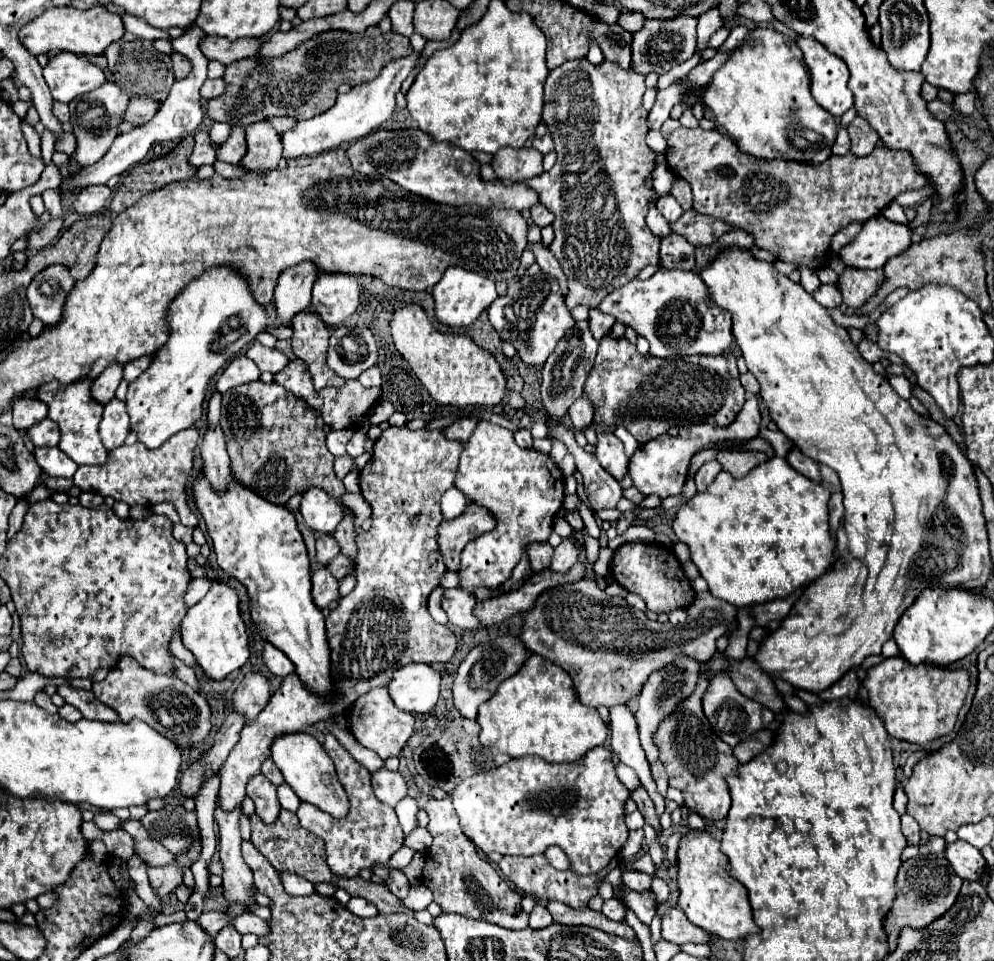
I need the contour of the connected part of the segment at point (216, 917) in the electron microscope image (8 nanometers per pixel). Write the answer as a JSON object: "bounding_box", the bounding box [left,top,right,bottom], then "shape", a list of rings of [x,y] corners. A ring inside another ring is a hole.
{"bounding_box":[197,911,229,939],"shape":[[[209,911],[209,913],[203,913],[199,919],[197,919],[199,927],[209,935],[209,939],[213,939],[219,929],[223,929],[225,925],[229,925],[229,919],[225,913],[217,913],[217,911]]]}

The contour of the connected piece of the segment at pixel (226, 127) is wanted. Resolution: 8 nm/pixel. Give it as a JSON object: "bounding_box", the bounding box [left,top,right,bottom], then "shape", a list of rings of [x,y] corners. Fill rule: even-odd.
{"bounding_box":[209,123,231,147],"shape":[[[213,123],[211,131],[209,131],[209,139],[215,147],[219,147],[223,142],[226,141],[231,132],[231,126],[228,123]]]}

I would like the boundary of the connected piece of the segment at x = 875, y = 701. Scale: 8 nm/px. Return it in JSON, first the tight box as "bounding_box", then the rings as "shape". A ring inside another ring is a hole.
{"bounding_box":[863,657,969,745],"shape":[[[889,657],[883,663],[879,663],[867,671],[863,685],[869,691],[869,705],[881,715],[885,729],[891,737],[907,741],[907,743],[925,745],[925,743],[931,743],[953,731],[957,713],[959,713],[959,709],[965,701],[967,689],[969,689],[969,673],[965,669],[951,671],[951,669],[941,669],[941,667],[933,667],[933,665],[911,665],[903,657]]]}

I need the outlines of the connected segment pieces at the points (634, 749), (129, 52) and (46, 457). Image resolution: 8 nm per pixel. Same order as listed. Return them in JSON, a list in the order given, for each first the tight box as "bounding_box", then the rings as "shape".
[{"bounding_box":[611,705,665,815],"shape":[[[627,705],[611,707],[611,751],[617,753],[621,763],[625,763],[637,771],[643,787],[649,791],[649,795],[657,807],[657,813],[661,815],[665,811],[665,799],[659,797],[659,793],[655,791],[655,781],[651,781],[653,777],[651,777],[649,763],[639,745],[635,717],[631,715]]]},{"bounding_box":[105,33,175,101],"shape":[[[125,33],[121,41],[113,43],[107,49],[105,57],[109,61],[109,71],[113,73],[115,81],[121,83],[119,87],[125,89],[129,95],[149,95],[157,101],[163,101],[163,97],[167,97],[171,85],[175,83],[173,69],[171,69],[171,57],[159,53],[151,41],[145,41],[141,37]]]},{"bounding_box":[35,447,77,479],"shape":[[[39,447],[35,449],[35,459],[49,477],[71,479],[77,471],[75,461],[71,461],[59,447]]]}]

